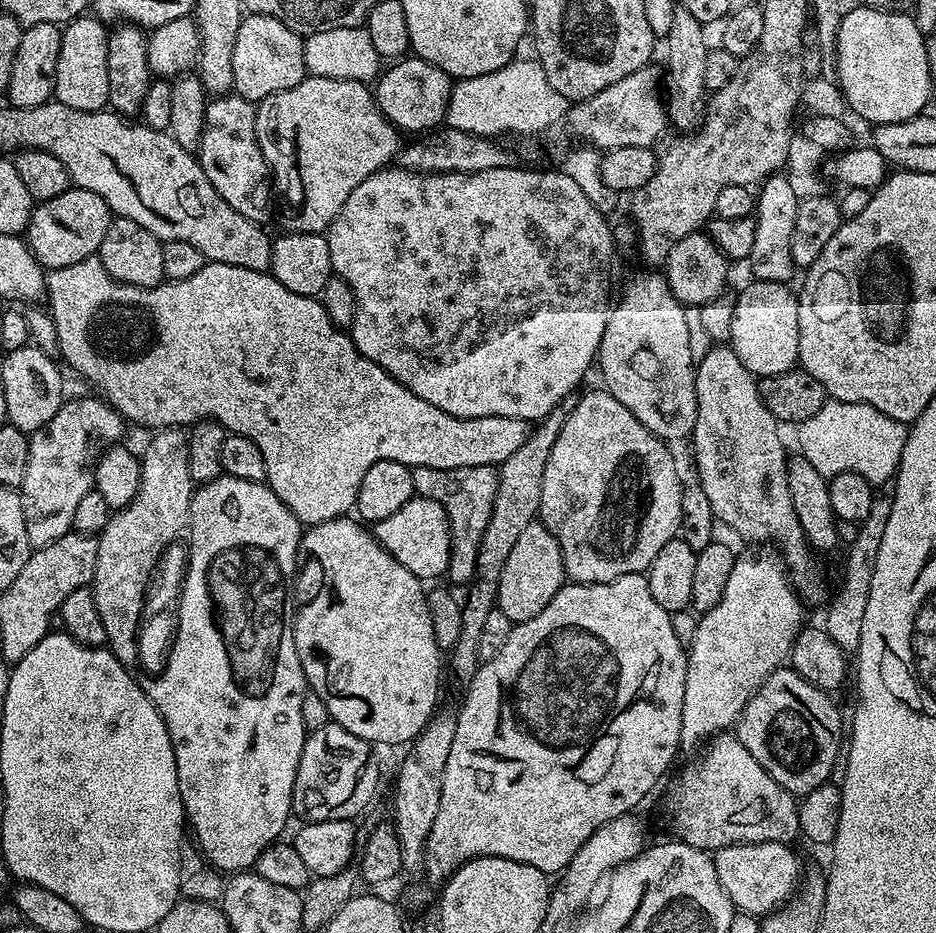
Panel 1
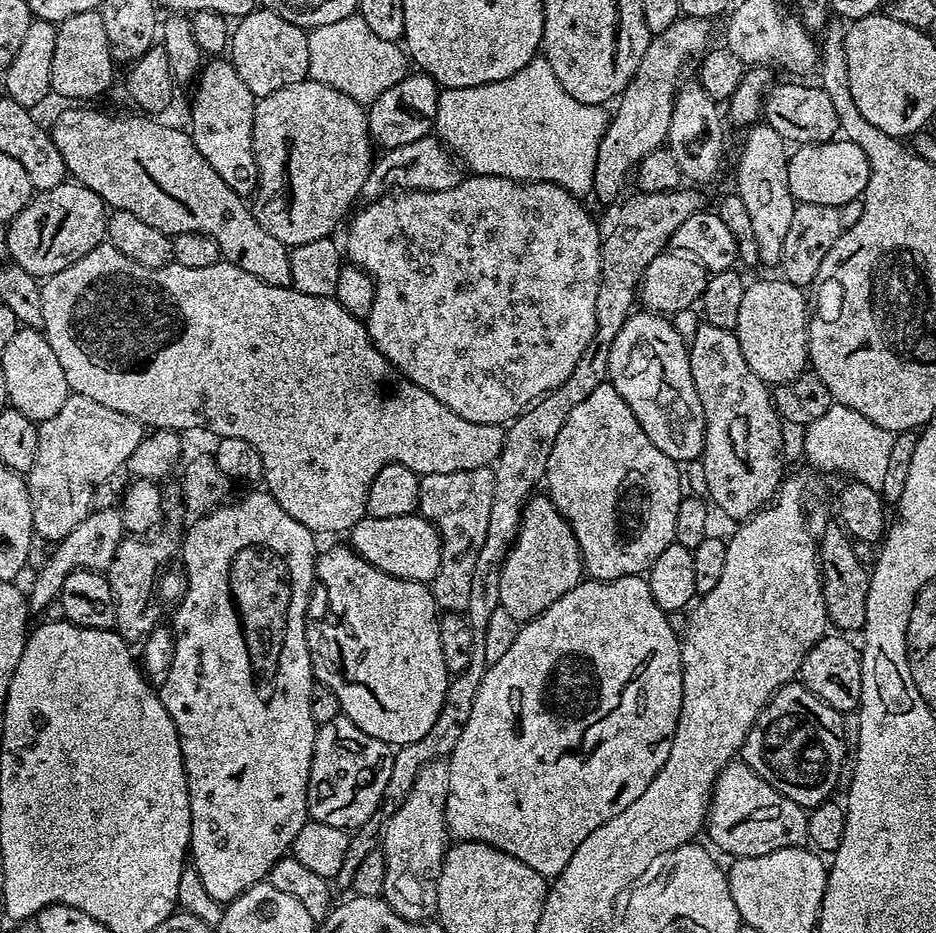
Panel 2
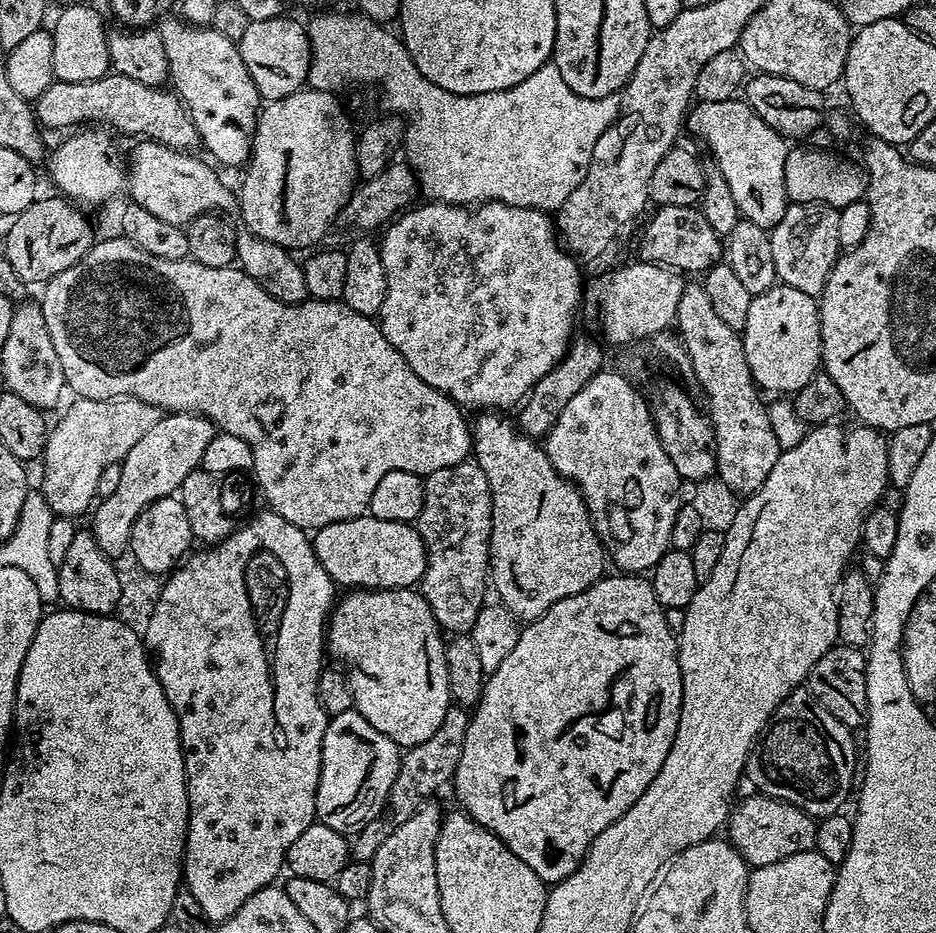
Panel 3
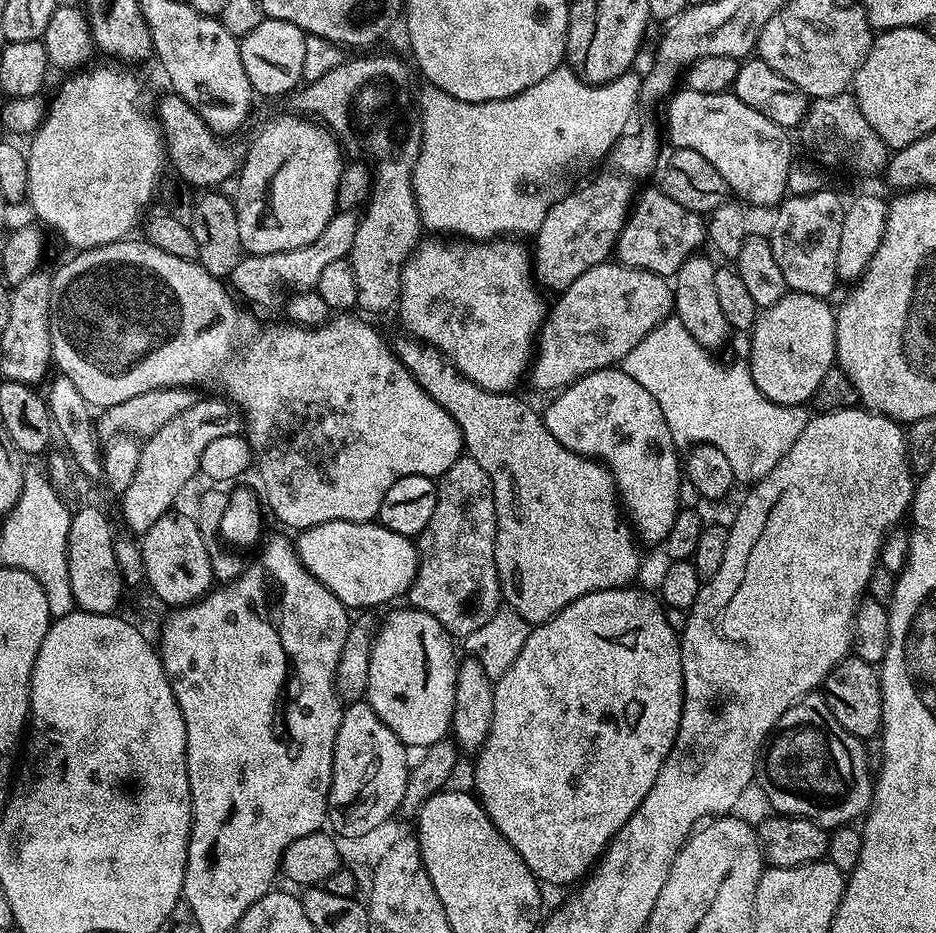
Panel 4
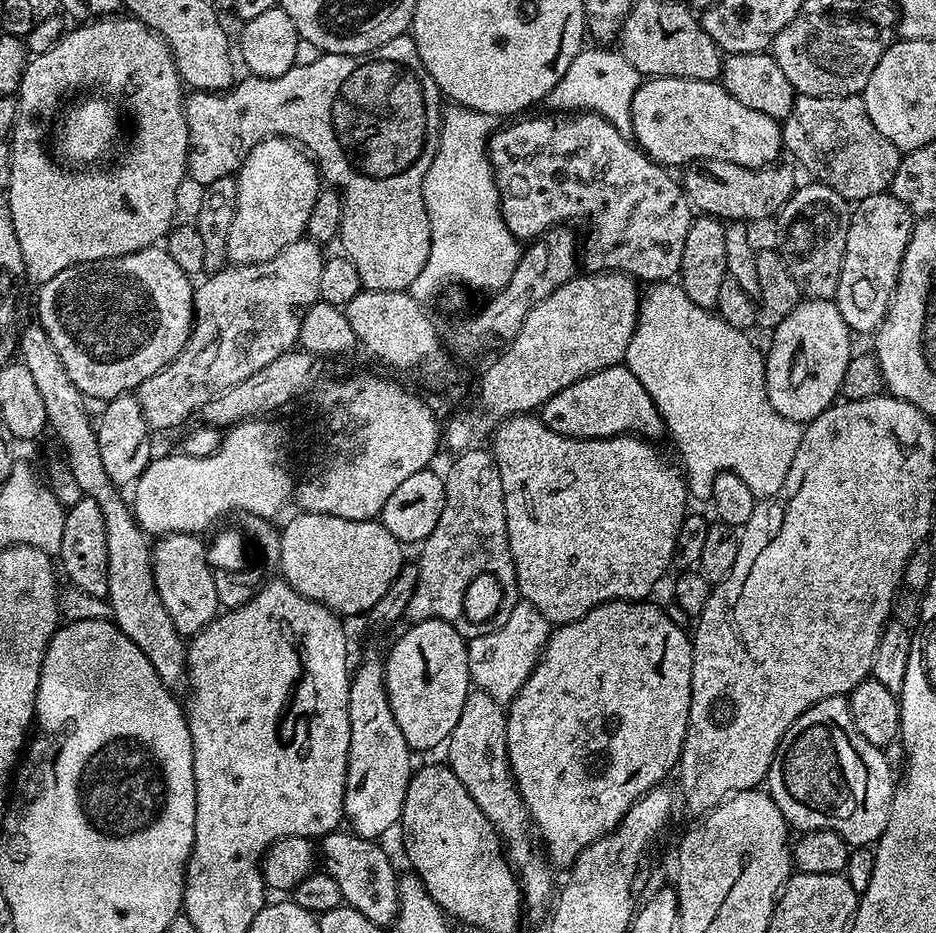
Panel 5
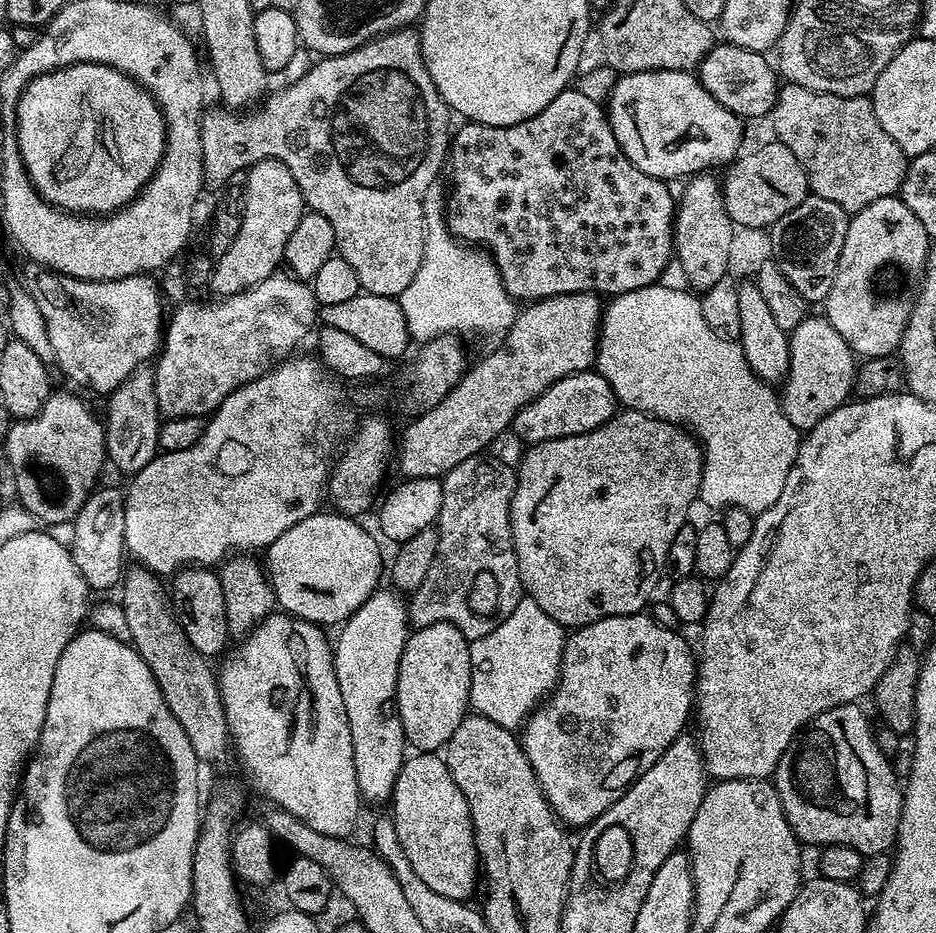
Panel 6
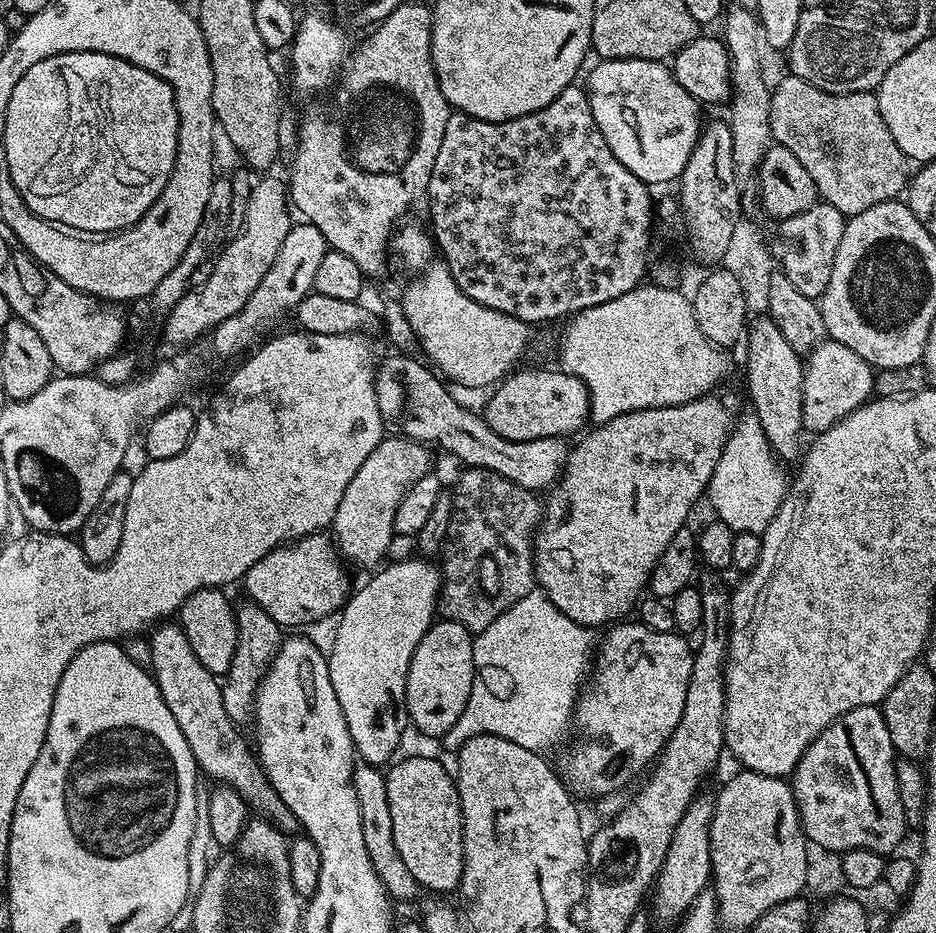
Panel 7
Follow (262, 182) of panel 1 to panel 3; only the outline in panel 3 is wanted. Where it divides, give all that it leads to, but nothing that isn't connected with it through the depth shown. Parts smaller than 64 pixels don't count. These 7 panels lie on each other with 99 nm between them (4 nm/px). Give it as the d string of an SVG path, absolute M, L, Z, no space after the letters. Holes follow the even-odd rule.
M179 18L162 20L159 21L158 31L162 46L166 48L168 80L181 104L188 109L188 116L200 135L203 151L208 151L207 155L217 165L225 164L228 168L237 169L247 165L248 157L252 155L252 136L256 132L256 118L262 107L262 97L254 86L254 78L250 78L250 70L246 70L246 64L242 62L237 41L211 26L193 26Z

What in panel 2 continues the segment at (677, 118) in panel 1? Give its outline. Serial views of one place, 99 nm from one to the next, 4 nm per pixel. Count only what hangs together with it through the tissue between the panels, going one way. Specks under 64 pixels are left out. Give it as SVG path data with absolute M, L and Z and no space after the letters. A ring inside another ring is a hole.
M699 79L681 83L676 89L674 114L670 114L670 130L666 147L678 158L680 175L693 185L708 184L720 172L724 164L724 124L721 105L706 90L702 90Z

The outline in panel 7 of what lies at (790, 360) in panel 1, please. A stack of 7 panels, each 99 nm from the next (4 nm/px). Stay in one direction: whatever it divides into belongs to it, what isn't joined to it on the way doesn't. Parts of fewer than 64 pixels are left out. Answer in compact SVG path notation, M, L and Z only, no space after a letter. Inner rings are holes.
M828 338L807 353L802 386L802 418L809 433L819 434L830 430L846 414L867 404L874 392L874 369L867 364L850 346Z

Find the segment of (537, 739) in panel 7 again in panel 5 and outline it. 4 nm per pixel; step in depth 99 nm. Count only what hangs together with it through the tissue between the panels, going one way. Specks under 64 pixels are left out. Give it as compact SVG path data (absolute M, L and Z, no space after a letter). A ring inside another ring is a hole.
M517 602L510 618L506 618L506 622L498 630L471 637L467 641L471 683L496 700L512 701L516 697L516 691L536 668L537 659L543 653L544 643L548 641L549 635L548 619L533 604Z

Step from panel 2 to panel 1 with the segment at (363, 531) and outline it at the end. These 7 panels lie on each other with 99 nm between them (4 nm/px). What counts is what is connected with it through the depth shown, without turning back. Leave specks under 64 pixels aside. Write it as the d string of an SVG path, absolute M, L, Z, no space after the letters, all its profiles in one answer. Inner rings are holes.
M413 496L402 510L390 514L390 518L382 518L382 522L374 525L376 541L382 545L410 574L417 576L422 582L443 577L448 570L448 555L450 554L450 538L446 510L438 502L425 496Z

